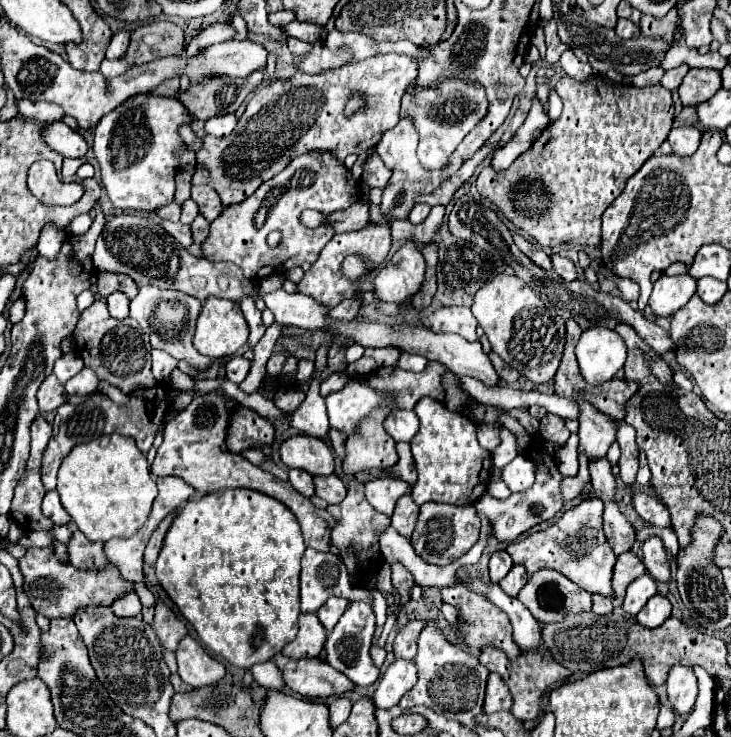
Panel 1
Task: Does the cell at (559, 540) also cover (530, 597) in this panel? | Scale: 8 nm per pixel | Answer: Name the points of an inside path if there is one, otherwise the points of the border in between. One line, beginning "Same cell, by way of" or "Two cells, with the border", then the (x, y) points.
Two cells, with the border (530, 576), (538, 570), (555, 570), (564, 574), (576, 586), (592, 595)

